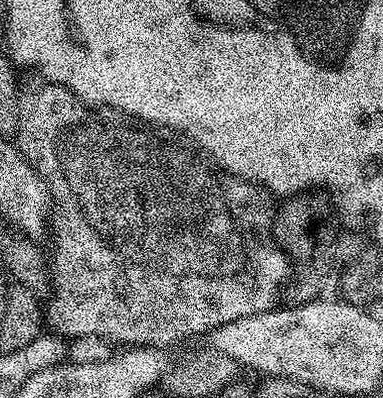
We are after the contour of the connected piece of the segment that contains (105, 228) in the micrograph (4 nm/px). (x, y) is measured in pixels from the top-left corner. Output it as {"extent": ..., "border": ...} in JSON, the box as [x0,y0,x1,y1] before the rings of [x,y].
{"extent":[17,81,293,348],"border":[[[39,81],[36,87],[31,87],[22,92],[19,101],[19,134],[17,136],[17,146],[22,155],[27,159],[27,163],[33,167],[36,173],[42,177],[47,191],[51,195],[53,210],[49,220],[49,236],[51,235],[51,253],[49,249],[49,270],[51,272],[51,282],[53,284],[53,294],[50,296],[51,304],[48,302],[45,307],[45,323],[54,334],[60,337],[66,337],[68,340],[75,340],[83,337],[103,337],[114,344],[130,345],[132,347],[165,347],[174,348],[174,343],[183,343],[186,339],[195,339],[198,335],[203,337],[210,336],[211,331],[223,325],[229,325],[231,321],[237,321],[241,317],[249,317],[253,313],[270,311],[280,302],[279,294],[284,294],[289,280],[293,275],[293,264],[287,254],[276,244],[275,241],[275,212],[277,210],[276,200],[266,187],[259,186],[258,183],[250,183],[244,179],[239,179],[224,171],[222,167],[216,165],[196,144],[188,141],[184,136],[166,129],[160,129],[154,125],[144,125],[138,121],[132,121],[124,117],[115,109],[96,109],[82,103],[78,97],[69,89],[65,89],[56,83]]]}

